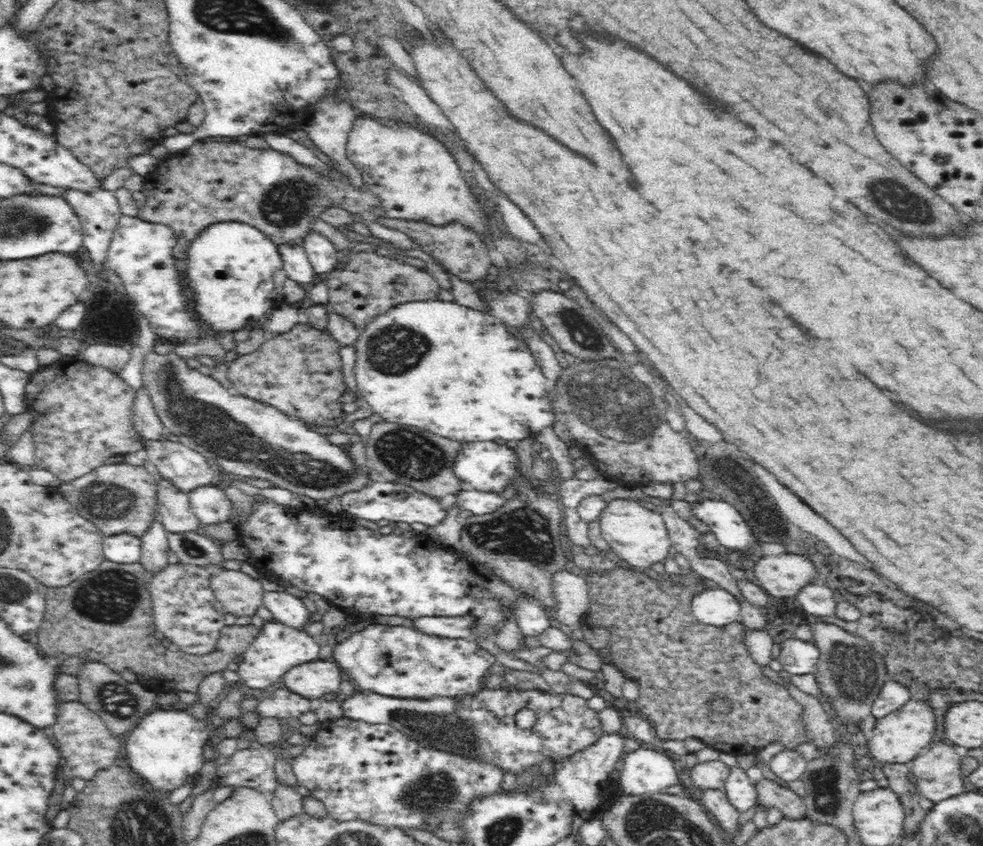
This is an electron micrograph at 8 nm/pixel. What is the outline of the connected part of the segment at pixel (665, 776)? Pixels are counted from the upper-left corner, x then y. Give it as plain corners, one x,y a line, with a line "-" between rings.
640,748
626,754
616,776
626,796
668,794
670,786
682,784
674,762
660,748

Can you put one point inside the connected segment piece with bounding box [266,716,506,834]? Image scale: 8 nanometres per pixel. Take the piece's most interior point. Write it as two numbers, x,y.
372,773

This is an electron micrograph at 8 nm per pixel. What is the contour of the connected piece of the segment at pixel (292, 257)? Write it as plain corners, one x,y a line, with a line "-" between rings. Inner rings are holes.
280,244
278,246
284,260
284,270
290,280
298,284
314,284
316,282
316,270
304,250
304,246
292,246
292,244

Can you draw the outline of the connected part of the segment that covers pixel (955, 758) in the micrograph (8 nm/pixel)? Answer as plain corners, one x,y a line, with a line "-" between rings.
936,742
932,748
920,752
914,760
912,774
916,776
916,786
922,798
940,804
942,800
966,794
962,760
952,742

